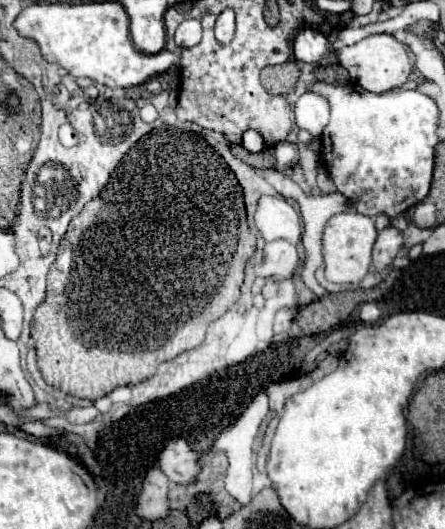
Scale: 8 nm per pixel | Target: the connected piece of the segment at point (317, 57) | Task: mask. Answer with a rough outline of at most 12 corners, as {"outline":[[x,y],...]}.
{"outline":[[303,29],[293,39],[297,61],[341,65],[327,37]]}

